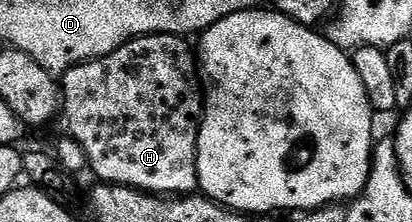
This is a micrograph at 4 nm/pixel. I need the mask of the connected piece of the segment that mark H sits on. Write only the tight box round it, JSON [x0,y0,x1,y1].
[61,33,204,195]

